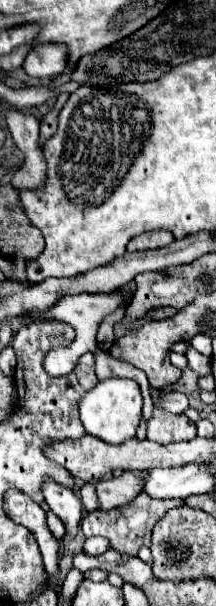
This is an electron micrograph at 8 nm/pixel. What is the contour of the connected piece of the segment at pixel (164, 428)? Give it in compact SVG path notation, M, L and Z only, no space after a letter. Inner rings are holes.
M154 408L152 418L148 420L146 438L158 444L184 442L196 438L196 426L184 414L170 416L170 412L162 412L160 408Z

